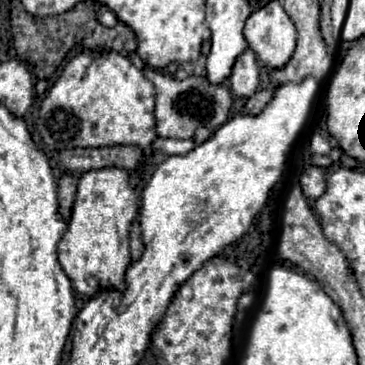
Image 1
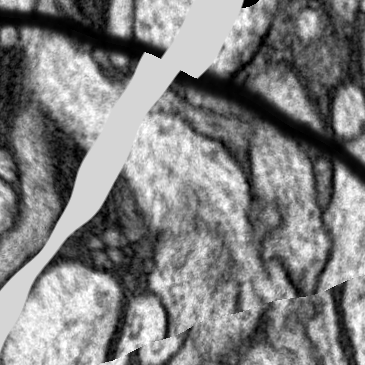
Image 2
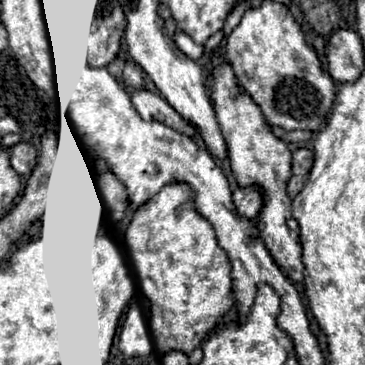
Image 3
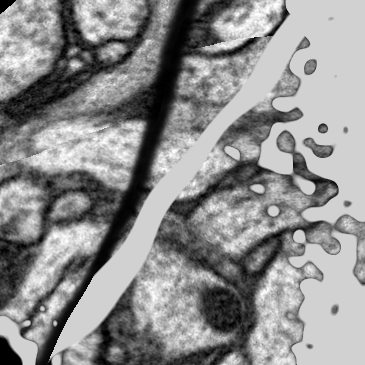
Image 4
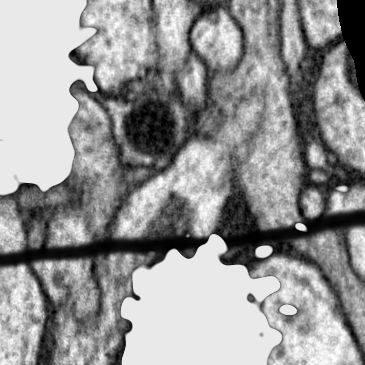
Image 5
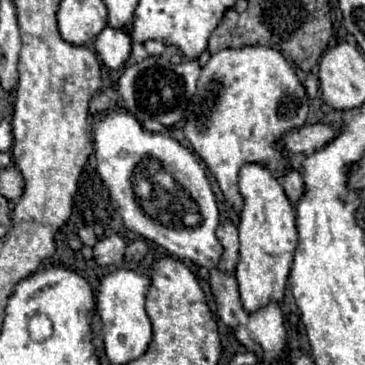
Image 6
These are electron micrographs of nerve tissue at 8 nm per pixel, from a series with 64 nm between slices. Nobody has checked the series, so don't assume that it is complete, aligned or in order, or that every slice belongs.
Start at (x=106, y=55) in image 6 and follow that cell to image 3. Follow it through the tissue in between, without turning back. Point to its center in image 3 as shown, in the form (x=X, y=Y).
(x=133, y=76)

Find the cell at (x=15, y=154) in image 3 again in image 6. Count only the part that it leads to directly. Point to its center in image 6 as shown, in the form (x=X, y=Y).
(x=10, y=184)

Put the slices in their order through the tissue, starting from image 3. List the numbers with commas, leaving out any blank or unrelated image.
3, 2, 4, 1, 5, 6

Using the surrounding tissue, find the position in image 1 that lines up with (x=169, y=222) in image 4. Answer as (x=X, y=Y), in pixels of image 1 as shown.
(x=145, y=152)

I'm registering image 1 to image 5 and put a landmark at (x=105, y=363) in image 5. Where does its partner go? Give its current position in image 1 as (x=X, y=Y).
(x=131, y=359)

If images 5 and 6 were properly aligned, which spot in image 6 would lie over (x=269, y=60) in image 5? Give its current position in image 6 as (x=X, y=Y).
(x=32, y=45)

